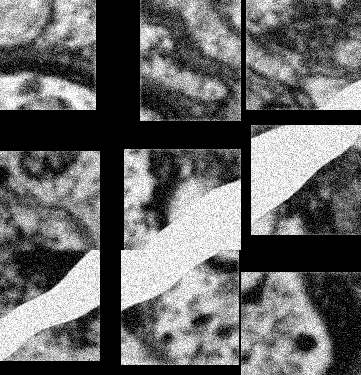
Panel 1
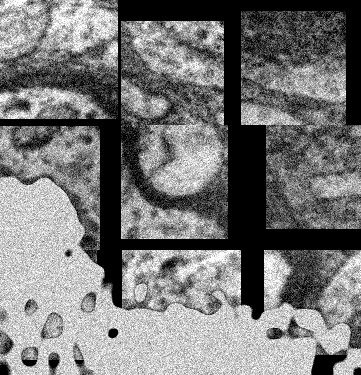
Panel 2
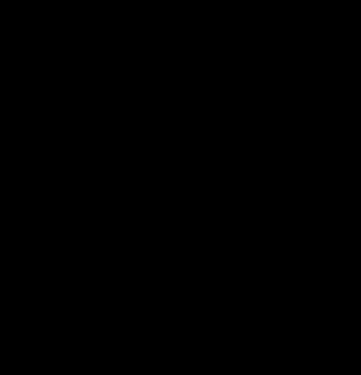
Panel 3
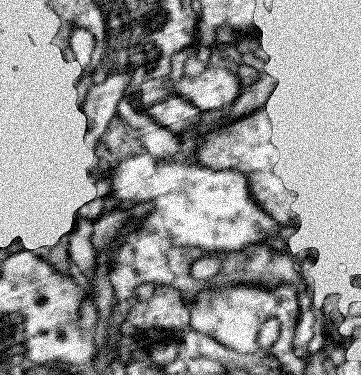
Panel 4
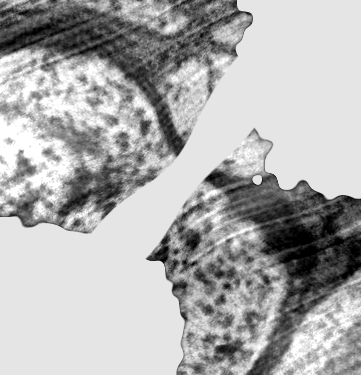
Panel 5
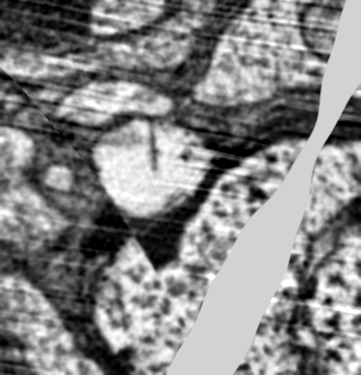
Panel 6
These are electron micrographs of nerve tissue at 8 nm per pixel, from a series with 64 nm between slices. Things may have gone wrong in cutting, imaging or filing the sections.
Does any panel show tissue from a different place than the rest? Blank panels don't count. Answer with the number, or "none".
4

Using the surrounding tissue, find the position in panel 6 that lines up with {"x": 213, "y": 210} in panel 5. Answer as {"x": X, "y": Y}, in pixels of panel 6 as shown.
{"x": 174, "y": 248}

